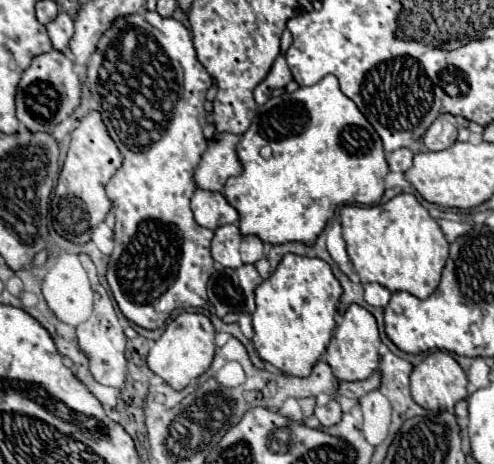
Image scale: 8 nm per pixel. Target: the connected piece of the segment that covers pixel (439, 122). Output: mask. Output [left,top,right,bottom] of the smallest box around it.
[422,113,458,151]

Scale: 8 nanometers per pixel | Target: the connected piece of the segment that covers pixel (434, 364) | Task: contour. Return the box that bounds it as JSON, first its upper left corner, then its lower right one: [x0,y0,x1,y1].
[410,351,466,411]

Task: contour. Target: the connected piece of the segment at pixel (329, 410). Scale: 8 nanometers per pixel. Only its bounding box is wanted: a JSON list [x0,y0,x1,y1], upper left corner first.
[314,401,342,427]

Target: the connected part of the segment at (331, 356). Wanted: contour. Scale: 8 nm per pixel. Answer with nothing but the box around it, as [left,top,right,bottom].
[326,303,380,381]

